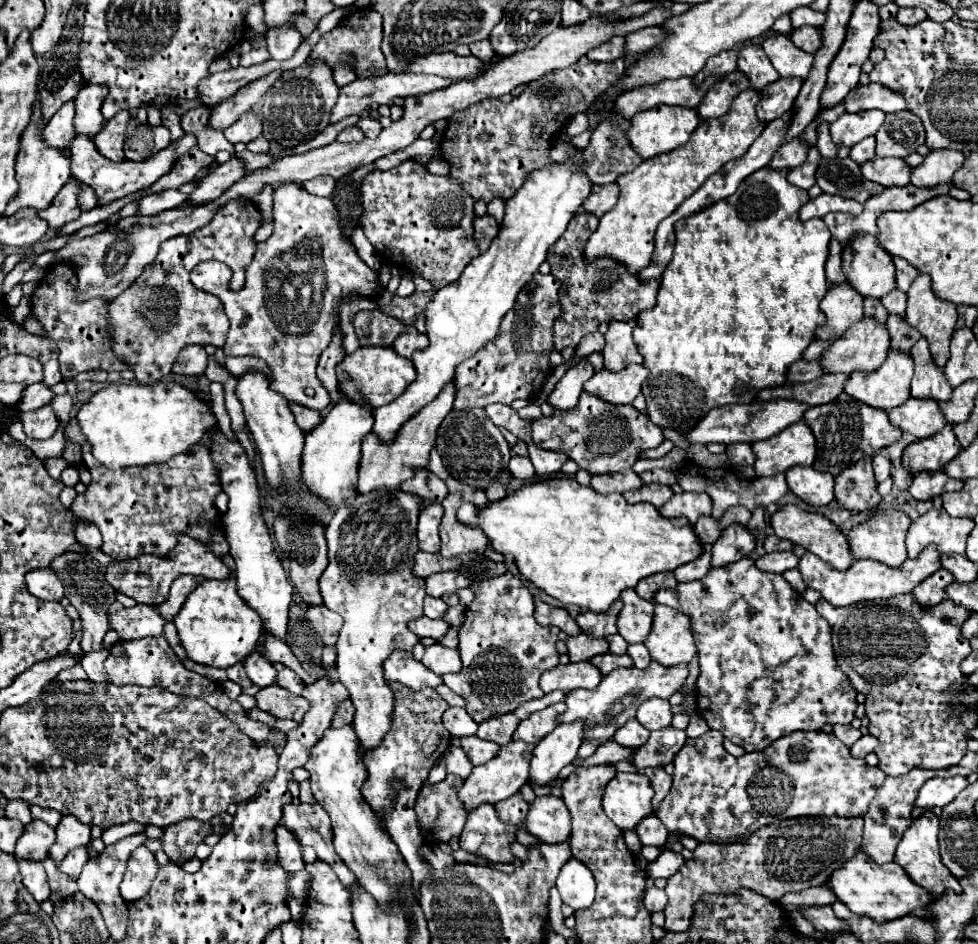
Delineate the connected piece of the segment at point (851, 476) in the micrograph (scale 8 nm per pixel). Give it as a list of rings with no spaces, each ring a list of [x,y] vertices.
[[[871,458],[859,460],[835,478],[835,500],[853,512],[867,512],[881,504],[883,496],[877,492]]]

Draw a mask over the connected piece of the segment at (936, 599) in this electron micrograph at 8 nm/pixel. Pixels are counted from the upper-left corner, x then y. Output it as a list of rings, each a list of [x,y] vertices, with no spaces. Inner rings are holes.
[[[937,570],[927,580],[917,584],[917,588],[911,592],[911,596],[921,606],[935,606],[945,598],[945,586],[951,582],[953,582],[953,576],[947,570]]]

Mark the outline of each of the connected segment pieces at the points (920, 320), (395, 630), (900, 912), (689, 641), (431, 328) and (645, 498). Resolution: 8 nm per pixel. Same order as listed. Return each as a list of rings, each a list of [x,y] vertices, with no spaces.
[[[919,274],[915,278],[915,282],[911,284],[909,292],[907,292],[907,310],[905,310],[905,322],[911,324],[913,328],[917,328],[921,332],[921,336],[927,338],[929,342],[929,350],[933,356],[933,362],[943,368],[947,358],[949,358],[949,340],[951,334],[955,332],[955,324],[957,324],[957,310],[953,304],[947,304],[943,300],[939,300],[933,290],[931,290],[931,278],[927,274]]]
[[[375,490],[375,492],[369,492],[369,494],[357,494],[357,500],[353,502],[353,506],[343,506],[341,510],[337,510],[337,514],[331,518],[329,526],[325,528],[325,538],[327,538],[327,544],[329,544],[329,566],[325,568],[325,572],[323,572],[321,580],[319,580],[319,586],[321,586],[323,604],[325,604],[329,610],[341,614],[343,620],[345,620],[345,624],[343,624],[343,628],[341,628],[341,634],[339,634],[339,642],[335,644],[335,650],[337,650],[337,664],[335,664],[335,666],[337,666],[339,682],[349,690],[349,698],[351,698],[351,702],[353,702],[353,706],[355,706],[355,718],[353,718],[353,724],[351,724],[351,726],[353,726],[355,736],[357,736],[357,740],[359,740],[359,756],[361,756],[361,760],[363,760],[363,754],[369,752],[369,750],[375,750],[375,746],[379,746],[381,740],[383,740],[383,736],[391,730],[391,716],[393,716],[393,702],[395,702],[395,700],[393,700],[393,690],[391,690],[389,686],[385,686],[385,682],[383,682],[381,666],[383,666],[383,662],[385,662],[393,652],[397,652],[397,650],[411,652],[413,646],[419,642],[419,636],[415,636],[415,634],[407,628],[407,624],[409,624],[411,620],[423,616],[423,600],[425,600],[425,596],[427,596],[427,594],[425,594],[425,580],[413,576],[415,554],[419,552],[417,536],[415,536],[415,532],[417,532],[417,516],[419,516],[419,510],[421,510],[419,502],[421,502],[421,500],[419,500],[417,496],[411,496],[411,494],[403,492],[403,490]]]
[[[857,848],[855,856],[841,864],[829,878],[829,884],[835,892],[835,896],[847,904],[847,908],[861,916],[871,916],[875,922],[887,922],[901,916],[907,916],[917,906],[931,904],[931,894],[917,886],[899,864],[875,864],[875,860],[865,856],[863,848]]]
[[[655,606],[653,630],[645,640],[651,658],[663,666],[689,664],[697,656],[691,622],[681,612]]]
[[[579,150],[575,158],[565,164],[555,164],[533,172],[531,180],[517,190],[517,196],[505,202],[505,218],[489,250],[471,260],[455,284],[447,284],[447,288],[437,290],[427,306],[425,318],[429,346],[413,354],[417,378],[413,380],[411,388],[407,388],[391,404],[373,410],[373,434],[377,434],[383,444],[393,442],[401,426],[409,422],[423,406],[433,402],[443,386],[455,380],[455,368],[463,360],[471,358],[479,348],[483,348],[483,344],[497,336],[505,312],[515,304],[515,296],[527,282],[531,282],[541,262],[545,262],[547,250],[563,234],[575,210],[591,194],[591,182],[589,186],[587,182],[589,178],[583,174]]]
[[[643,484],[639,490],[625,492],[623,496],[631,504],[635,504],[635,502],[651,502],[655,508],[661,508],[673,496],[673,490],[669,486],[663,486],[663,484]]]

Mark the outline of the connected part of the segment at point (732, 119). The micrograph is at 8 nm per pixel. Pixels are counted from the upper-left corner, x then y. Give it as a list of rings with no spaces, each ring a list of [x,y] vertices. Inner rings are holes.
[[[755,88],[743,90],[731,104],[731,110],[721,118],[701,120],[697,130],[691,134],[689,142],[677,150],[643,160],[633,172],[619,176],[619,200],[617,204],[599,220],[597,230],[587,240],[583,258],[587,264],[597,258],[613,258],[623,264],[627,272],[637,274],[647,268],[655,250],[655,230],[663,218],[667,218],[679,204],[695,194],[701,184],[715,174],[729,160],[737,160],[747,152],[755,138],[763,132],[765,124],[757,120],[755,106],[759,102],[759,92]]]

